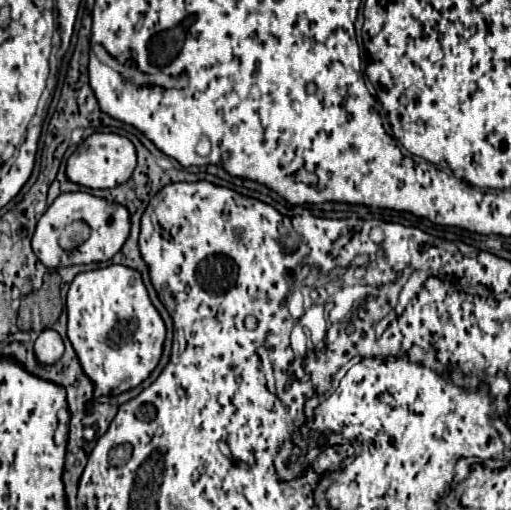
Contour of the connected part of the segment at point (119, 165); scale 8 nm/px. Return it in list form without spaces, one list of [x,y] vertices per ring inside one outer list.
[[[93,133],[83,141],[77,153],[67,159],[65,175],[69,181],[89,189],[113,189],[133,175],[135,161],[137,161],[135,147],[127,137],[115,133]]]

